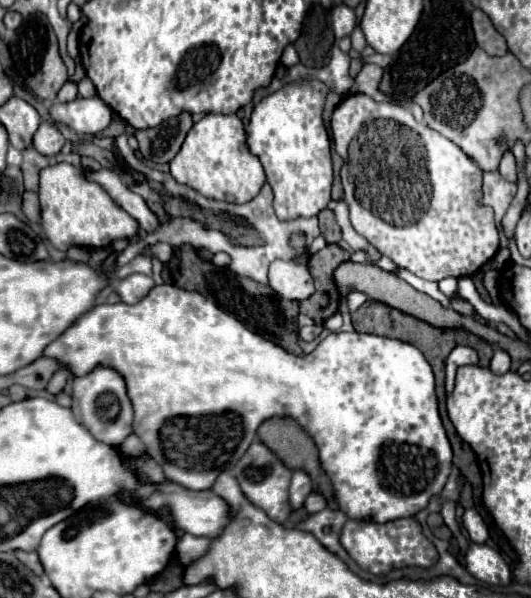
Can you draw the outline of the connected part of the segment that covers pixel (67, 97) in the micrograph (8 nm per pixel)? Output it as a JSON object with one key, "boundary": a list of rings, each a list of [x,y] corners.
{"boundary":[[[67,81],[67,83],[61,87],[57,99],[59,99],[59,101],[73,101],[73,99],[77,99],[77,83]]]}

